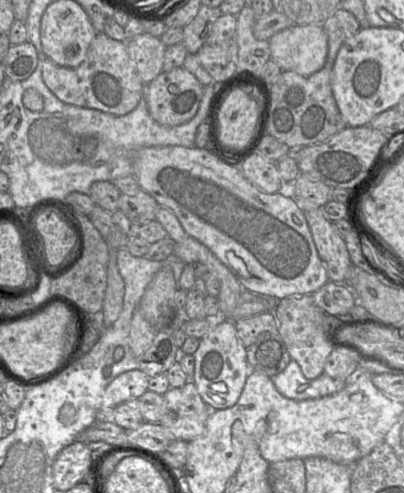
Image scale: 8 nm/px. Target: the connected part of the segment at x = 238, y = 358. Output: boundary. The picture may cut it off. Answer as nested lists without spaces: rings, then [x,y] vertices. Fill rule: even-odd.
[[[225,320],[215,325],[200,339],[193,357],[195,365],[191,381],[210,410],[226,409],[235,405],[250,374],[246,347],[237,336],[235,322]]]

